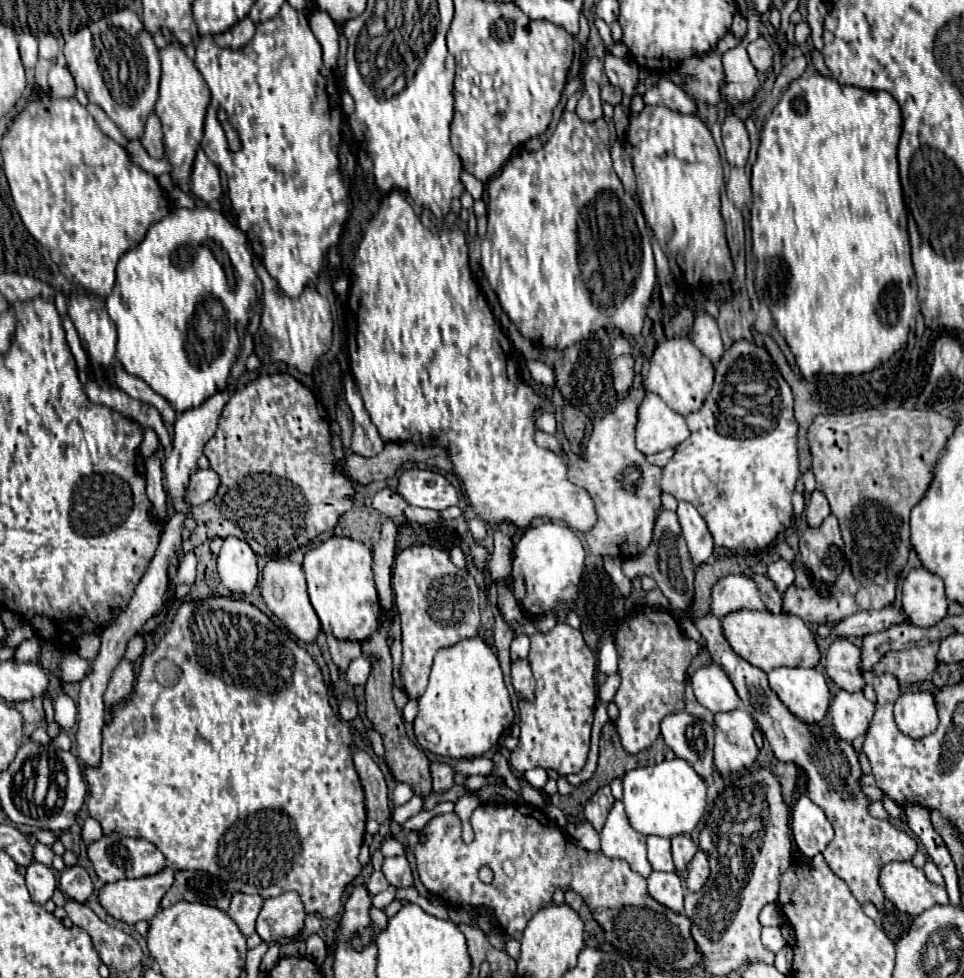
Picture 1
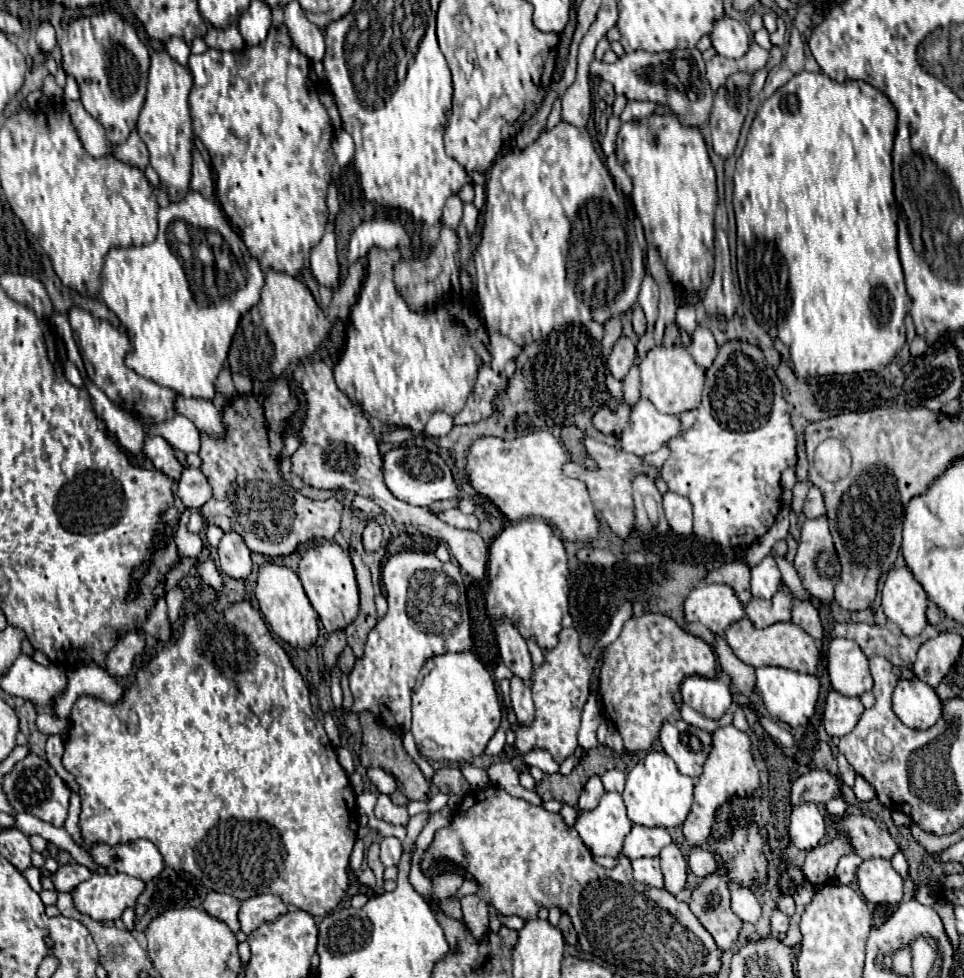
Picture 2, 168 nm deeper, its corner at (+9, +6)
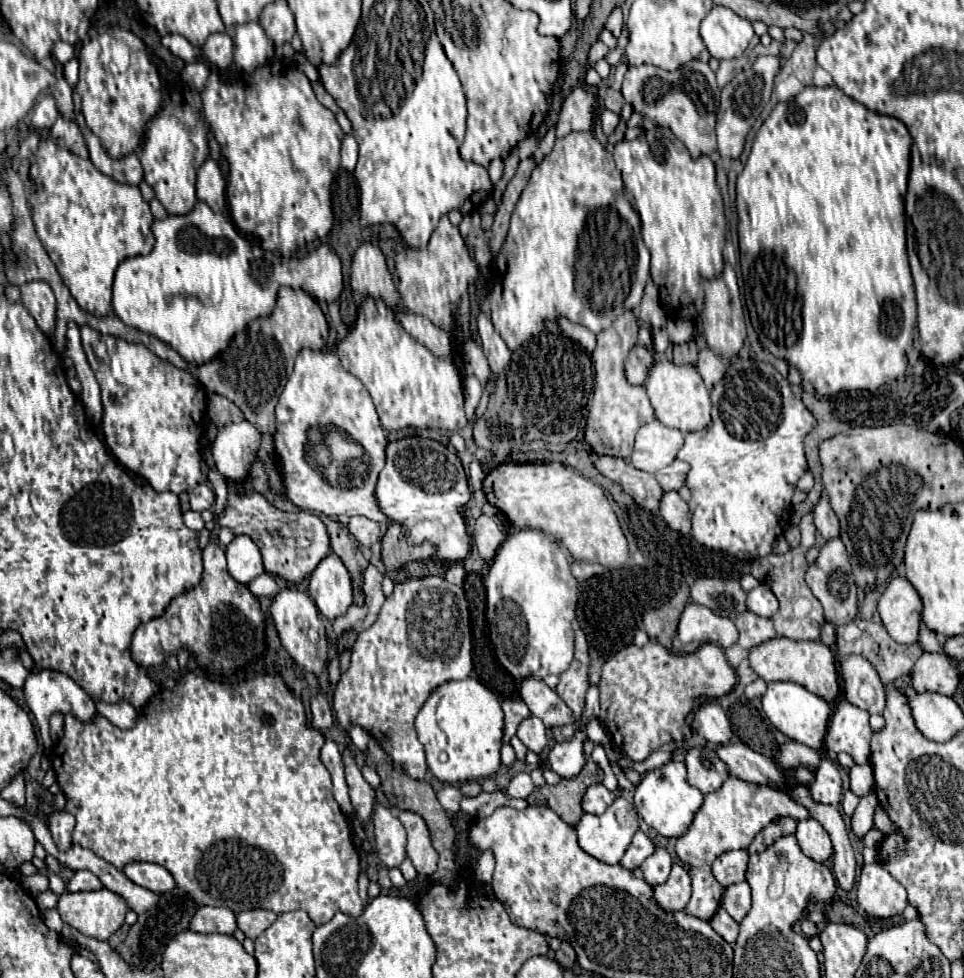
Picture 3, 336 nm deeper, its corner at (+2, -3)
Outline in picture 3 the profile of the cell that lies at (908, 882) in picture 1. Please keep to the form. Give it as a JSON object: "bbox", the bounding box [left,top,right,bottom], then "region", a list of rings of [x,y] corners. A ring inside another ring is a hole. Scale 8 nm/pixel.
{"bbox":[857,865,907,917],"region":[[[865,865],[857,885],[859,905],[873,917],[899,917],[907,907],[907,893],[899,881],[881,865]]]}

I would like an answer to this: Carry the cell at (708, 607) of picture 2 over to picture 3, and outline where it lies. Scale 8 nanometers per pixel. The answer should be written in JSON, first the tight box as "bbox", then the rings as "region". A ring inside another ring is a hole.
{"bbox":[677,603,739,653],"region":[[[687,603],[677,629],[677,639],[683,643],[683,651],[687,653],[701,647],[701,643],[715,643],[727,649],[737,641],[737,637],[739,631],[729,617],[721,617],[699,603]]]}

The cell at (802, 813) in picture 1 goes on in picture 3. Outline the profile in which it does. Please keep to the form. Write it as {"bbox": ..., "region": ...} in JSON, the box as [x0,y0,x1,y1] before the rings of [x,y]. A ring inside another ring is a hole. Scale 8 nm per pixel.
{"bbox":[795,819,831,863],"region":[[[803,819],[797,823],[797,833],[795,833],[801,851],[811,857],[817,863],[823,863],[831,857],[831,839],[827,837],[827,831],[823,825],[819,825],[815,819]]]}

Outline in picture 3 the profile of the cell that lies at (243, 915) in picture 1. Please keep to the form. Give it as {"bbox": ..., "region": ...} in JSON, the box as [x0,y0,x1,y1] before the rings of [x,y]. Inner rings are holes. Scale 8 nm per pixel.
{"bbox":[189,907,237,935],"region":[[[201,907],[189,925],[199,933],[227,933],[231,935],[237,929],[237,917],[227,907]]]}

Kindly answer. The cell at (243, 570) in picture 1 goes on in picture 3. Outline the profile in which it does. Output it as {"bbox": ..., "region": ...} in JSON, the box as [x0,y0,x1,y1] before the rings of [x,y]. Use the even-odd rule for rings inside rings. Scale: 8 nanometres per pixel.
{"bbox":[227,535,265,585],"region":[[[239,535],[227,545],[227,567],[231,577],[243,585],[265,573],[261,553],[247,535]]]}

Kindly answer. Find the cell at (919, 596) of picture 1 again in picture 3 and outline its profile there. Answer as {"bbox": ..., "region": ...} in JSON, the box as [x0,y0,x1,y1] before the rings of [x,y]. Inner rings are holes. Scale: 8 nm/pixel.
{"bbox":[879,577,923,645],"region":[[[905,577],[889,581],[879,599],[879,615],[885,629],[901,645],[913,645],[919,641],[923,601],[915,587]]]}

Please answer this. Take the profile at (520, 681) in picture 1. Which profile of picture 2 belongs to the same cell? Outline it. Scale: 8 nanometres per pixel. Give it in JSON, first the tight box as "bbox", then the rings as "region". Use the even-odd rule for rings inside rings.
{"bbox":[510,678,534,726],"region":[[[510,678],[510,702],[518,726],[528,726],[534,720],[534,702],[530,688],[520,678]]]}

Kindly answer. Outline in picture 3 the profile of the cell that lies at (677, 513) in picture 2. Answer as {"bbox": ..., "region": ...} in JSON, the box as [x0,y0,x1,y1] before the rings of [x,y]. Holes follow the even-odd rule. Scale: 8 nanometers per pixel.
{"bbox":[661,493,691,533],"region":[[[665,493],[661,499],[661,517],[667,525],[679,533],[691,531],[691,509],[689,505],[675,493]]]}

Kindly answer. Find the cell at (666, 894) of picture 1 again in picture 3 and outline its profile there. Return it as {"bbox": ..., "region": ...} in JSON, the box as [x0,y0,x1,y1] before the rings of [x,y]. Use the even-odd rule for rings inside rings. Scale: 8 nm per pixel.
{"bbox":[641,847,673,887],"region":[[[657,847],[657,851],[651,857],[647,857],[647,861],[643,861],[643,865],[641,865],[643,879],[651,887],[663,885],[667,881],[667,877],[669,877],[671,865],[673,865],[673,859],[669,857],[669,853],[663,847]]]}

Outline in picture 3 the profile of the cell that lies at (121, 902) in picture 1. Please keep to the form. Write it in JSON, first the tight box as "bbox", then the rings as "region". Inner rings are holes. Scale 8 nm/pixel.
{"bbox":[57,889,127,939],"region":[[[109,889],[61,893],[57,911],[61,919],[83,935],[93,939],[109,939],[125,921],[127,903]]]}

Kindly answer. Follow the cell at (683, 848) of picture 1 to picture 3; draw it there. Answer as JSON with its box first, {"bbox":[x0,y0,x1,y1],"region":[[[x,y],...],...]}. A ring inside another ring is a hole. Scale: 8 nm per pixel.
{"bbox":[653,863,691,911],"region":[[[675,863],[671,867],[669,879],[663,885],[659,885],[659,889],[653,889],[653,893],[655,893],[655,901],[659,903],[661,909],[665,909],[665,911],[685,909],[685,905],[689,903],[689,897],[691,897],[689,871],[681,863]]]}

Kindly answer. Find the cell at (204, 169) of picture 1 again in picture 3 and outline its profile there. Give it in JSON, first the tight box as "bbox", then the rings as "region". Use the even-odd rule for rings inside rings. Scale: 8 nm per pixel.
{"bbox":[197,159,227,213],"region":[[[207,159],[197,173],[197,197],[215,209],[217,213],[227,209],[225,203],[225,179],[219,165],[213,159]]]}

